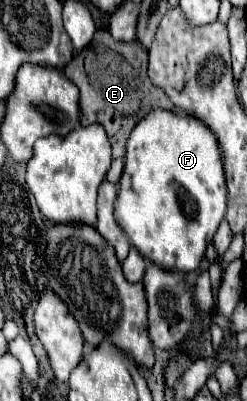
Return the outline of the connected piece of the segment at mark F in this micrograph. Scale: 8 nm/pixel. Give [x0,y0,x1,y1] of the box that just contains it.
[114,109,226,271]

